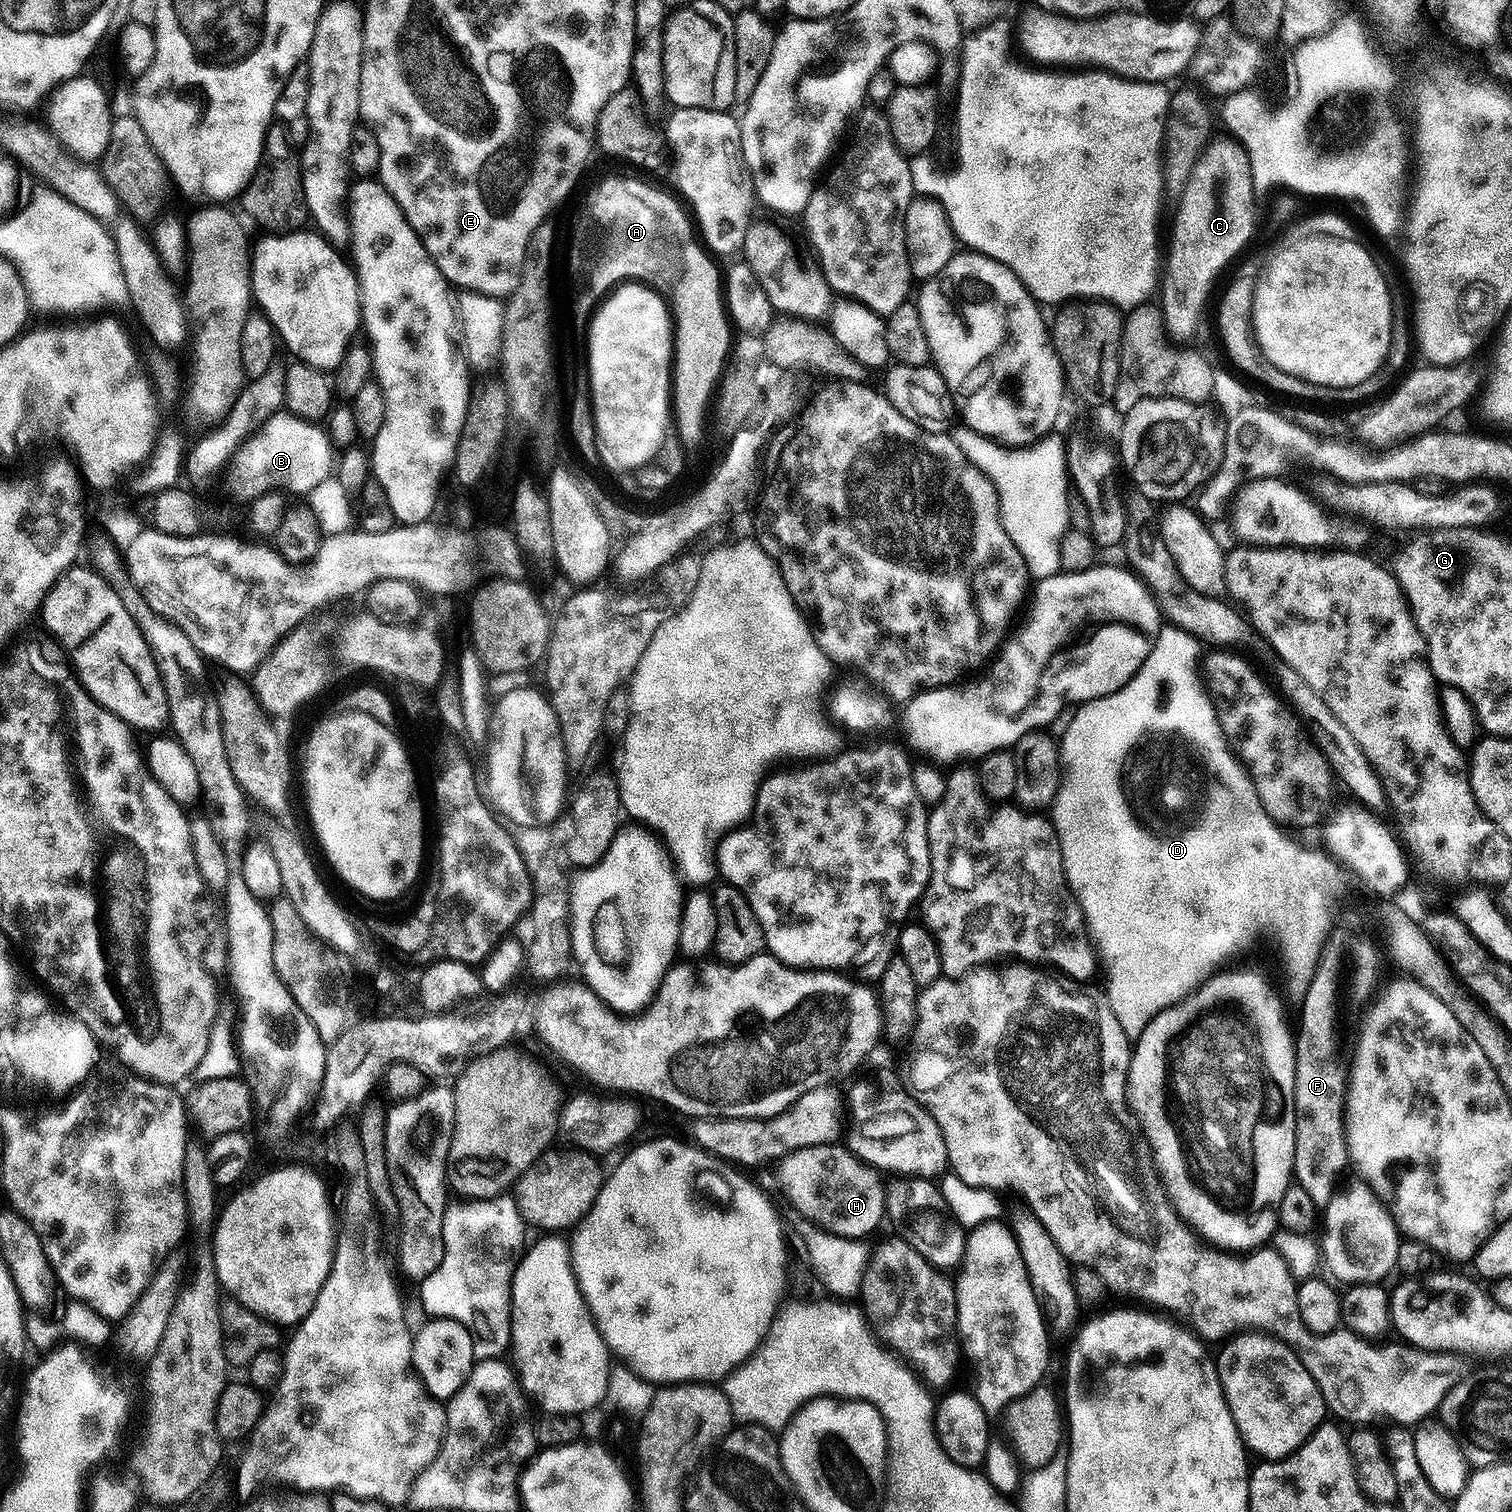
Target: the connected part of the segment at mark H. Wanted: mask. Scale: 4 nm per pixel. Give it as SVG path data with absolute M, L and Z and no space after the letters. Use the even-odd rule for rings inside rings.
M843 1143L819 1144L818 1146L806 1146L802 1151L791 1155L792 1166L798 1171L795 1175L790 1174L786 1178L786 1186L793 1190L788 1200L791 1207L806 1217L817 1227L824 1229L830 1234L840 1235L842 1238L860 1240L867 1238L880 1223L885 1223L884 1189L885 1181L881 1173L870 1164L865 1164L851 1148Z

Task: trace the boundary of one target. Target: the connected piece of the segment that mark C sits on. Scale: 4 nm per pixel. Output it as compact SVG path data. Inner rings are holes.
M1213 139L1200 153L1184 193L1178 198L1180 209L1172 224L1172 241L1166 244L1166 259L1158 284L1158 307L1164 313L1169 335L1178 342L1191 341L1188 339L1200 324L1212 283L1247 246L1256 222L1257 193L1252 186L1248 155L1239 140L1227 139Z

